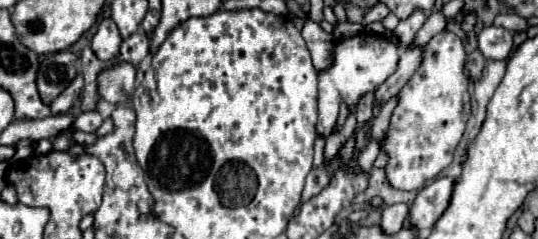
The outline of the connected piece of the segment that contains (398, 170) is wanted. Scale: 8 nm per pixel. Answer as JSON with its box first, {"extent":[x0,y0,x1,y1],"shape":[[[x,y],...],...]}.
{"extent":[381,31,471,191],"shape":[[[451,31],[437,33],[425,47],[421,55],[421,65],[409,79],[409,83],[397,93],[397,105],[393,109],[389,129],[385,133],[385,139],[381,141],[381,151],[387,153],[389,161],[385,165],[387,181],[395,189],[411,191],[411,189],[423,189],[427,181],[435,179],[449,163],[453,161],[455,147],[465,131],[467,119],[471,117],[471,97],[469,97],[469,79],[463,73],[465,65],[465,49],[461,39]]]}

